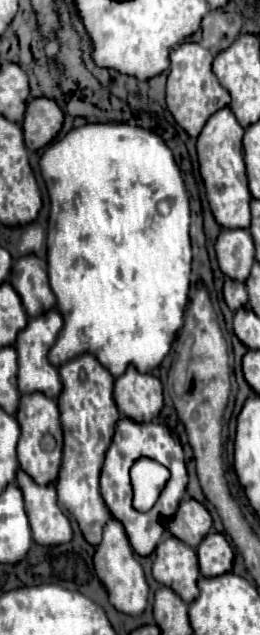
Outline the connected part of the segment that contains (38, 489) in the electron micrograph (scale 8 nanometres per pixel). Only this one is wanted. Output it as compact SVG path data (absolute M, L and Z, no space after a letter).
M18 470L16 474L16 482L24 496L24 508L30 522L32 538L44 546L70 542L72 540L70 520L58 506L54 484L46 486L34 484L34 480L30 480L30 476L22 470Z

